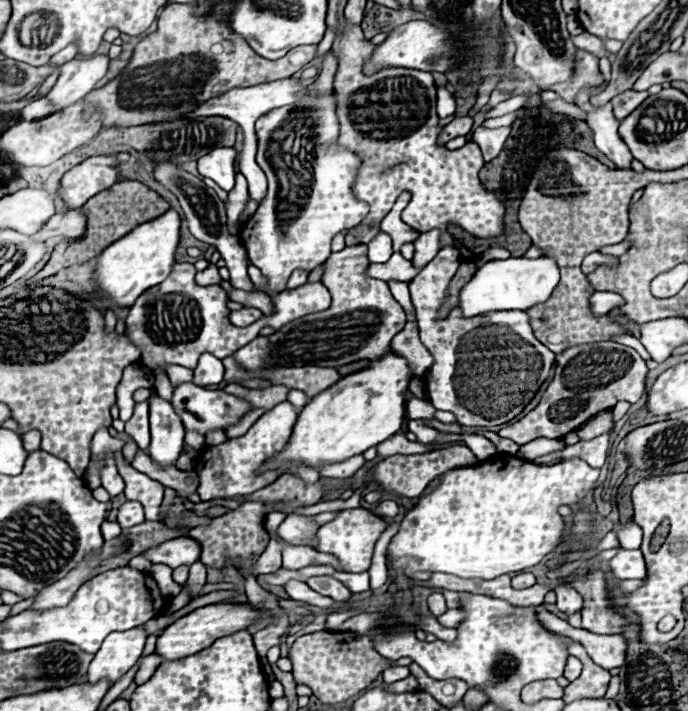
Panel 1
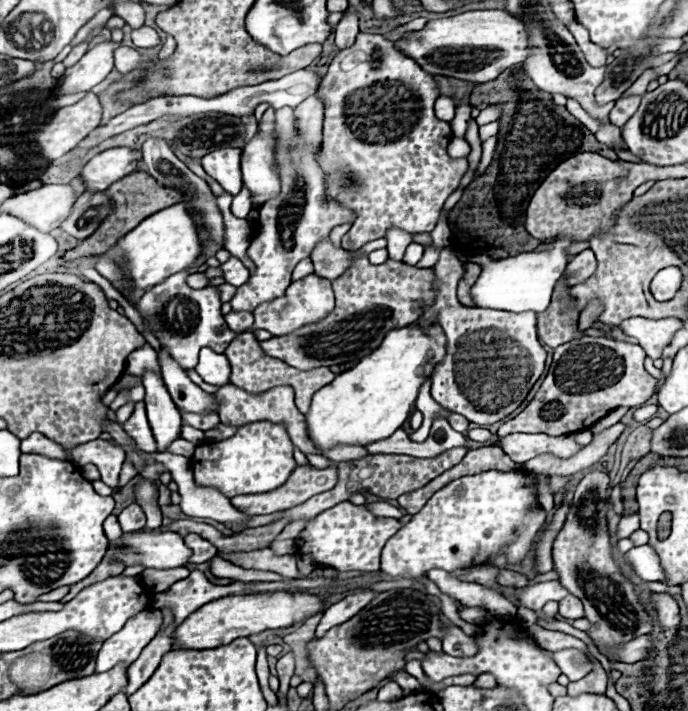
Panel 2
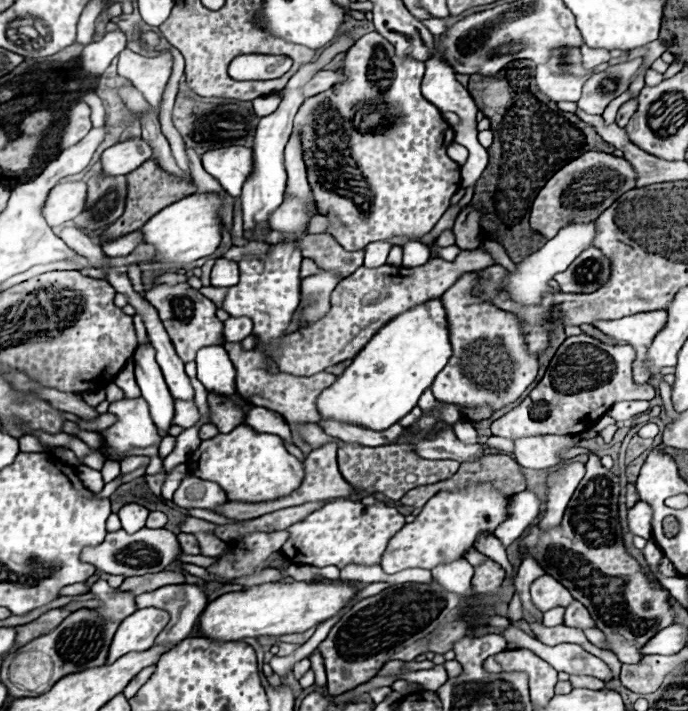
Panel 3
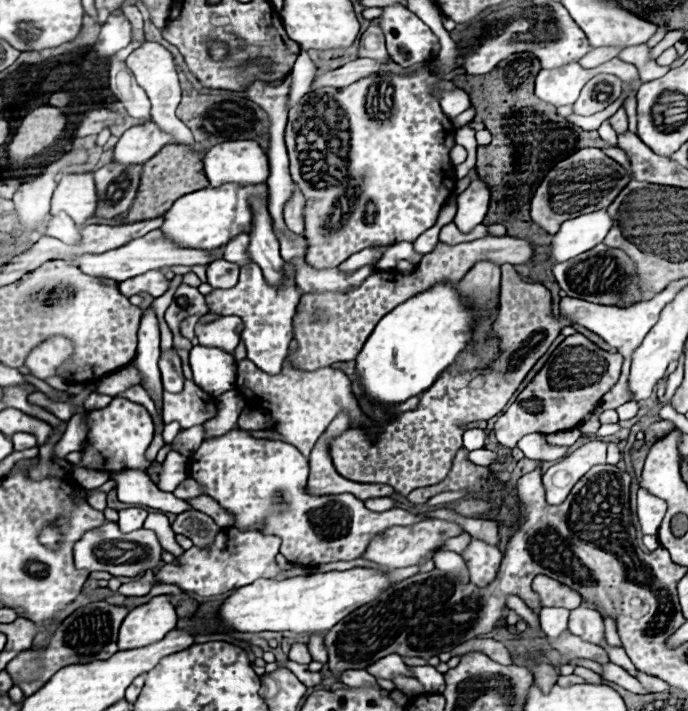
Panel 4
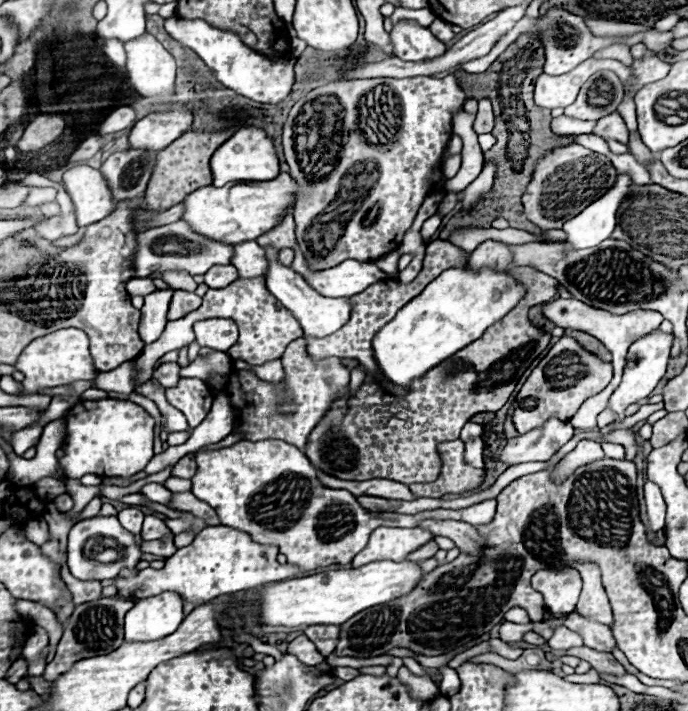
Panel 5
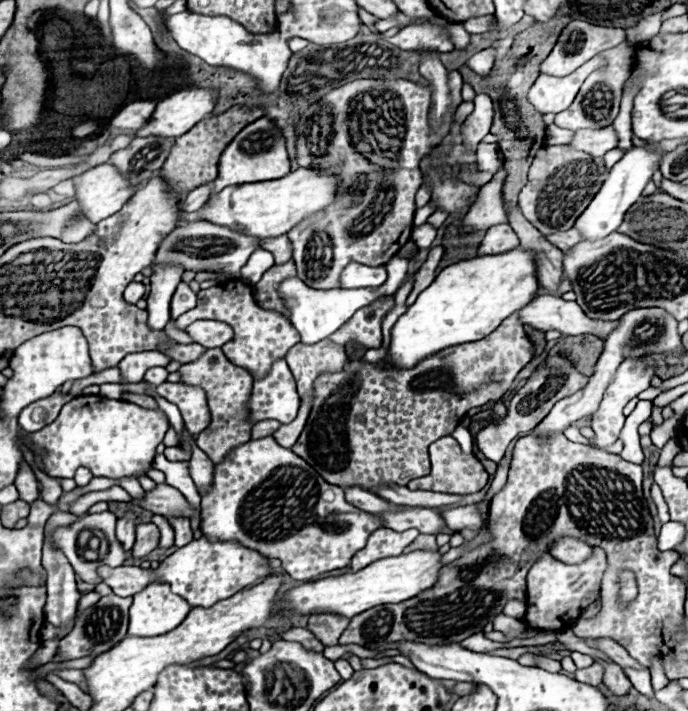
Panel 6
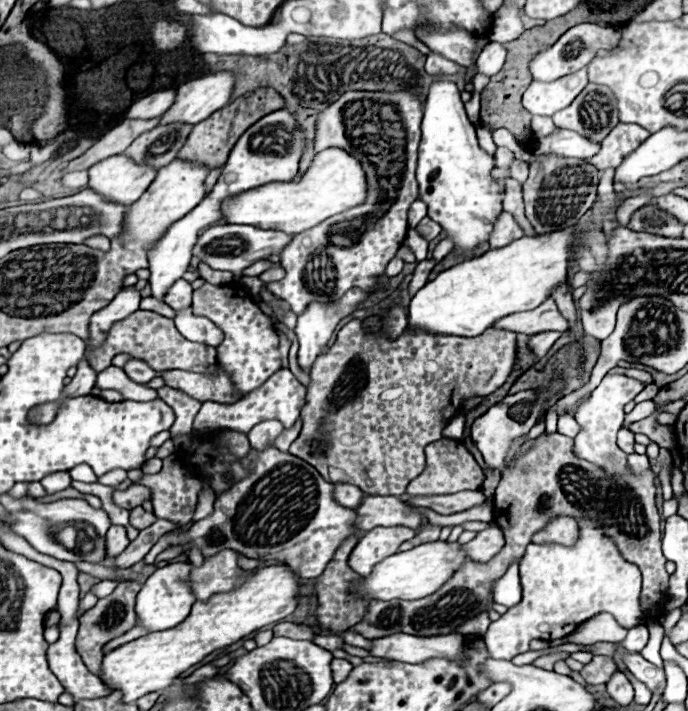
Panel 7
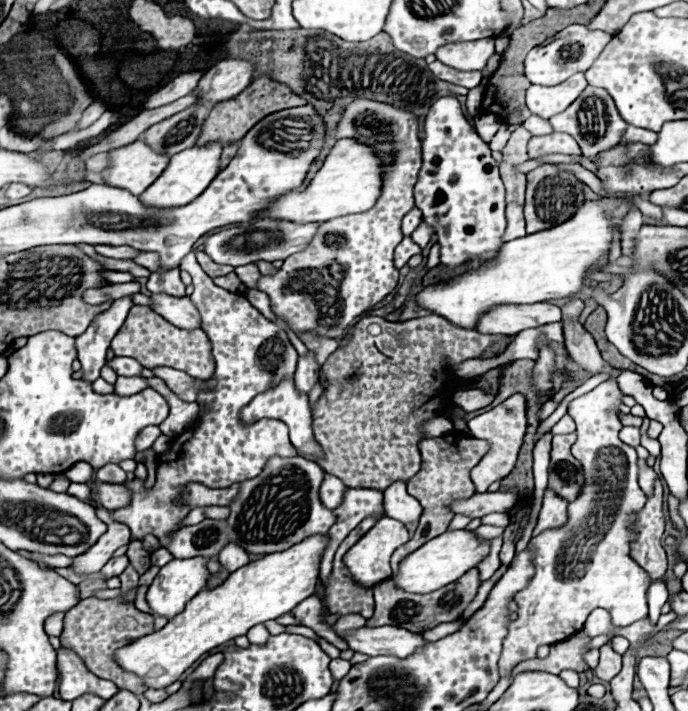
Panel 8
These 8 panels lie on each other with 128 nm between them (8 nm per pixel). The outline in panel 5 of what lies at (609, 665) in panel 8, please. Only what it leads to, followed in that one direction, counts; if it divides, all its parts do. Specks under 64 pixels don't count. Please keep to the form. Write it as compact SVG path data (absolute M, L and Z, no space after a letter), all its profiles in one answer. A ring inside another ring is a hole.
M590 670L586 674L570 674L570 676L566 676L566 680L576 682L576 684L596 684L596 682L600 682L596 670Z

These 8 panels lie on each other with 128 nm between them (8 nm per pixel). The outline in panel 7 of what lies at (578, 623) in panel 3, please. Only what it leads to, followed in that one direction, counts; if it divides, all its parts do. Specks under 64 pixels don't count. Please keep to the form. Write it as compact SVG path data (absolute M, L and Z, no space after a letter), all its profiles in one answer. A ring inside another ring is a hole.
M618 650L620 654L622 654L622 662L628 666L628 670L640 680L640 682L644 682L650 690L656 690L656 688L664 688L664 684L666 684L666 678L664 678L664 670L660 670L660 668L656 668L654 664L650 664L648 660L644 660L640 654L628 654L628 652L622 652L622 650Z

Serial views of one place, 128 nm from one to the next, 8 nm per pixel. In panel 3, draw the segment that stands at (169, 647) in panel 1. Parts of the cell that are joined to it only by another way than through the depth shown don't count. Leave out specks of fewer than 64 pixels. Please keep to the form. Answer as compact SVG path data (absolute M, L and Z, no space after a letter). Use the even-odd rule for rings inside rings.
M338 580L328 582L268 582L252 586L244 592L228 592L212 600L202 616L198 618L198 632L202 638L216 642L236 642L242 638L256 636L284 636L306 632L318 626L326 618L336 616L358 592L356 586L338 584Z

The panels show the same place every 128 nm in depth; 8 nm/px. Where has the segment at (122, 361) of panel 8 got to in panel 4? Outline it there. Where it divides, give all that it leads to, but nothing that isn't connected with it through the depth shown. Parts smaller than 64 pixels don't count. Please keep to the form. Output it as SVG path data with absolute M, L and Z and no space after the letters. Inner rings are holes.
M170 348L160 354L160 374L164 382L166 392L182 392L184 390L184 374L182 374L182 362L180 356Z

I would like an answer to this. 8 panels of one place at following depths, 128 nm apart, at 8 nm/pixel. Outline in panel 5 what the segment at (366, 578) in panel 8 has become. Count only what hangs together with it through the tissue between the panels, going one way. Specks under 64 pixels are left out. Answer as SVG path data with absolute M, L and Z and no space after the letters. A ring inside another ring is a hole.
M376 528L370 534L370 540L364 550L356 554L352 560L352 568L360 568L364 564L376 562L376 560L406 560L410 552L418 550L426 542L430 542L434 536L430 530L422 528Z

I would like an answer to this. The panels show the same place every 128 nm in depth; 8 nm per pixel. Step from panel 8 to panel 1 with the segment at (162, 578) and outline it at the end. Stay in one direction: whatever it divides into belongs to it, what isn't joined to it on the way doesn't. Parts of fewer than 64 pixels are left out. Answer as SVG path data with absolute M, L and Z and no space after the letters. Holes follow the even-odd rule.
M138 626L126 632L114 632L104 642L102 648L96 652L94 660L88 668L88 682L94 684L102 678L110 680L112 684L118 682L140 658L146 642L146 632Z

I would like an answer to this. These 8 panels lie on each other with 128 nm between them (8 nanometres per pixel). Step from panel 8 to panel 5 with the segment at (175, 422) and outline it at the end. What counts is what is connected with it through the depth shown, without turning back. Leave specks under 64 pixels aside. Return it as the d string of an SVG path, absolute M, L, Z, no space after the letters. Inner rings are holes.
M180 378L176 388L166 390L166 400L186 416L190 428L196 428L209 413L214 396L202 380Z

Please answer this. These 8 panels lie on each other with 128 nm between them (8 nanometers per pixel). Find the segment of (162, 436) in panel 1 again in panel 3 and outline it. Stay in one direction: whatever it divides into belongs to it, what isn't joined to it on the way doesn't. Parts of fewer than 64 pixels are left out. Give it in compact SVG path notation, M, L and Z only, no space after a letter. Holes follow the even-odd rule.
M150 344L136 350L134 366L136 366L136 380L142 390L142 398L148 402L152 420L158 430L168 434L168 428L172 426L170 418L174 418L174 404L168 386L162 378L160 366L154 360L154 348Z

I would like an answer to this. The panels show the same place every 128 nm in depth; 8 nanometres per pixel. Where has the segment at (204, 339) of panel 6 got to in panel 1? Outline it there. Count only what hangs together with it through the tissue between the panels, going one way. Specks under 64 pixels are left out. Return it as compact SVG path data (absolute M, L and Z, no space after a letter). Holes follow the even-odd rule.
M242 308L242 310L230 312L230 322L234 326L248 326L248 324L252 324L260 318L262 318L262 312L256 310L256 308Z

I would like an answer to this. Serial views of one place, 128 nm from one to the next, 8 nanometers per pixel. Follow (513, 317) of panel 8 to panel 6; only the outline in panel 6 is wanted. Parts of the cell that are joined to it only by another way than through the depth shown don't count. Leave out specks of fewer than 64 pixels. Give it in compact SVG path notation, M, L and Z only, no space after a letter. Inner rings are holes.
M538 296L526 308L522 308L520 320L542 332L558 330L564 336L594 334L602 340L606 340L608 334L618 328L618 320L594 322L594 318L586 318L584 310L576 302L568 302L558 296Z

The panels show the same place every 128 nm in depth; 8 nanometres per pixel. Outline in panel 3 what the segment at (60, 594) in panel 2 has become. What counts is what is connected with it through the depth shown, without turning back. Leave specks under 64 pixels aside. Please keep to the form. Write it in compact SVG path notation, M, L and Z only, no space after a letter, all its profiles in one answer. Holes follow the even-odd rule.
M88 580L82 583L76 583L72 585L65 586L61 589L60 594L62 596L75 596L80 595L83 593L86 593L90 591L90 588L88 588Z

